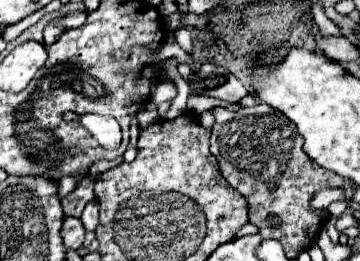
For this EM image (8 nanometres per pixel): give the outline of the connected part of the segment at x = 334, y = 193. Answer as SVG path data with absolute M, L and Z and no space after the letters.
M320 188L318 192L314 192L310 206L316 208L316 210L326 210L336 200L344 200L344 190L340 190L340 188Z

